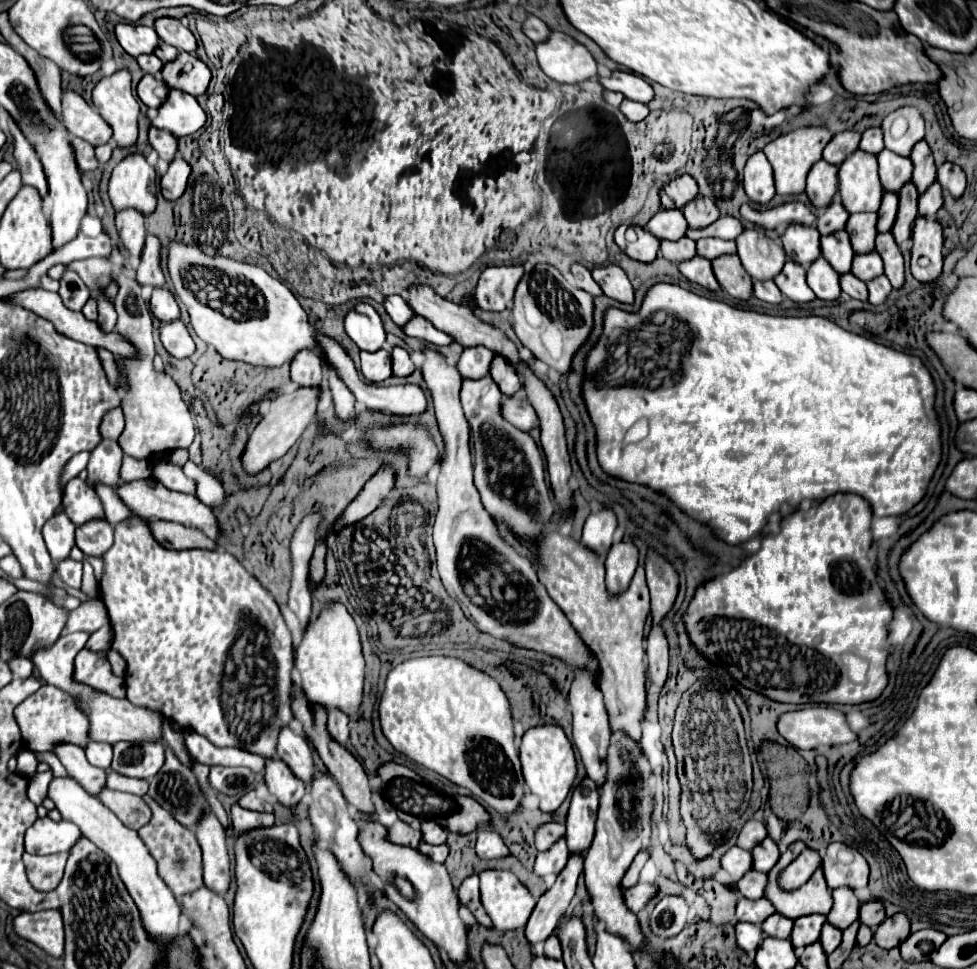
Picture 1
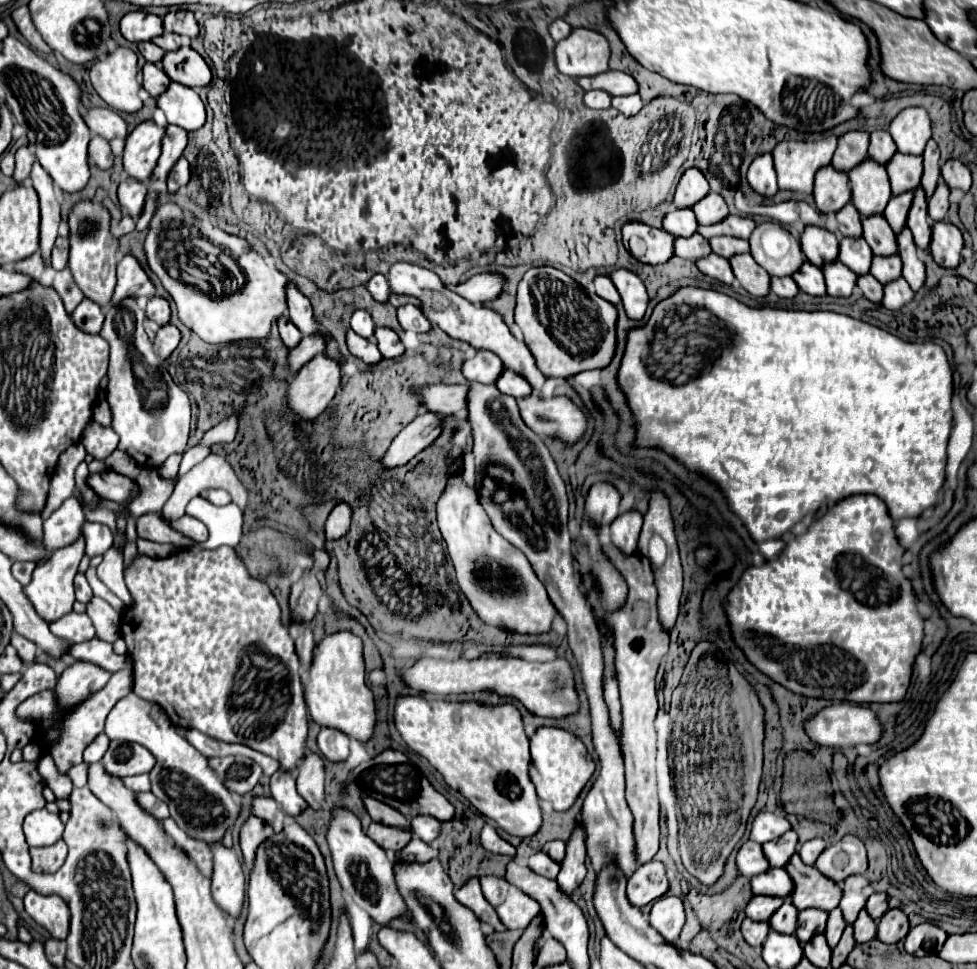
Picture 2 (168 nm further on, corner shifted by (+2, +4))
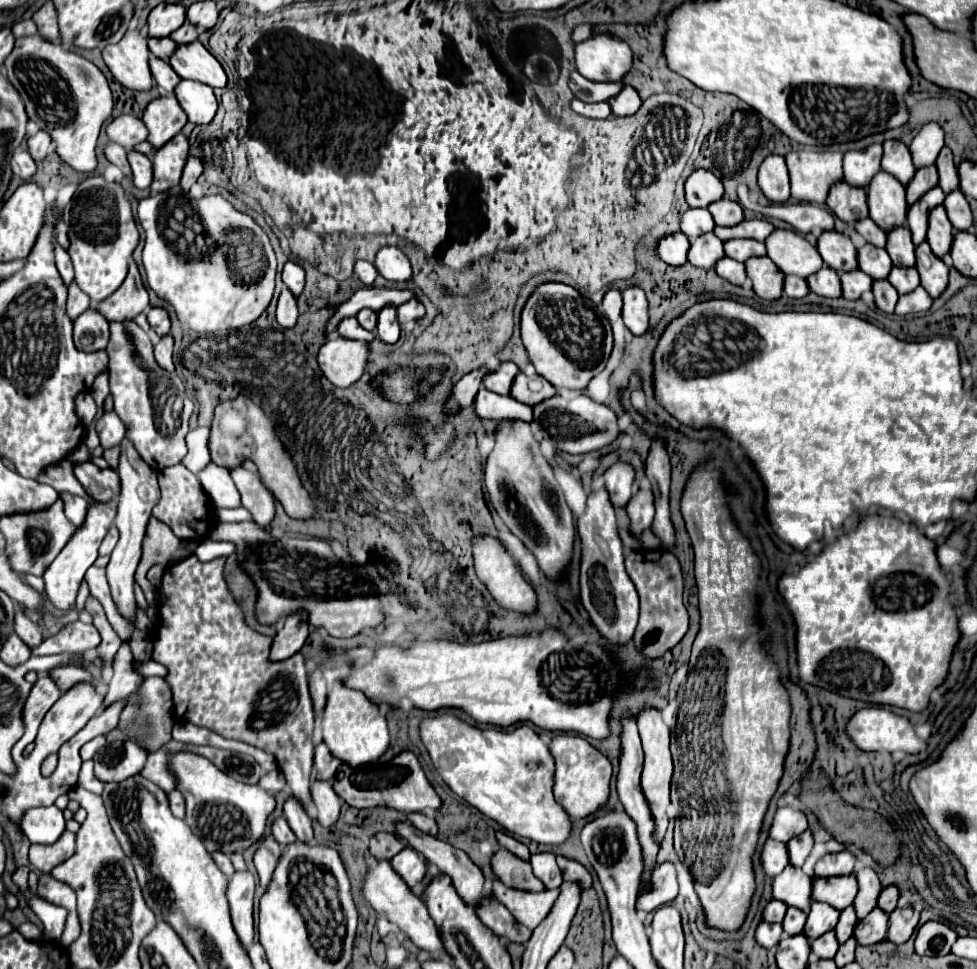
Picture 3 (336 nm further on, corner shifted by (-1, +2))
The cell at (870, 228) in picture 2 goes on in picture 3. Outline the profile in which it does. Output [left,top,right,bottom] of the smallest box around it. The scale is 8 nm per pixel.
[886,226,916,268]

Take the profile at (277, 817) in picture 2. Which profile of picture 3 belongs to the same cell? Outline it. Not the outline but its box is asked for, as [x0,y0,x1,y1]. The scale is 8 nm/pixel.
[272,818,296,846]

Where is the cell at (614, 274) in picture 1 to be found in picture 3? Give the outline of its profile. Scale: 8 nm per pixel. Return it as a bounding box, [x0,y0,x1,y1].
[622,286,648,336]

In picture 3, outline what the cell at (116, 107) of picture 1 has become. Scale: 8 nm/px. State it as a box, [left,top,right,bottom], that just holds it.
[102,30,152,90]

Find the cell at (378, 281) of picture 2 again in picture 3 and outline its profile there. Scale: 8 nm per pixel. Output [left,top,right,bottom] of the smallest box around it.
[354,260,378,286]

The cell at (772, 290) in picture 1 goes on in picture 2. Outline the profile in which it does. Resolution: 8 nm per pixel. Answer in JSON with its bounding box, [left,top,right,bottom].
[771,276,799,298]

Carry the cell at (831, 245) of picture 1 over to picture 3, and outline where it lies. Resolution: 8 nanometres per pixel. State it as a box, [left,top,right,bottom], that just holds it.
[858,244,892,280]

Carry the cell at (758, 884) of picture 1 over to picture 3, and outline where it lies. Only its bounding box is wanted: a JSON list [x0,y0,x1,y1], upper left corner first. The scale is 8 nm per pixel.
[774,866,812,910]

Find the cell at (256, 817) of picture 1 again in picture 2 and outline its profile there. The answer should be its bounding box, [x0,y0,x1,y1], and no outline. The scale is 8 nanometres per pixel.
[239,816,273,866]

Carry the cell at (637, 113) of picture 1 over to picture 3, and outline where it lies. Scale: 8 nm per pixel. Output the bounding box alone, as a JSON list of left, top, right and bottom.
[608,86,642,116]

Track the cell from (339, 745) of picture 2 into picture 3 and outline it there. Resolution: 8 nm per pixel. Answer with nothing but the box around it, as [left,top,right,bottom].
[314,744,342,780]

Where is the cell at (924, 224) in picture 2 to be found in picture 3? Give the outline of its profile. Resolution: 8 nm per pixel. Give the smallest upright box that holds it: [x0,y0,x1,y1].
[928,206,954,258]

